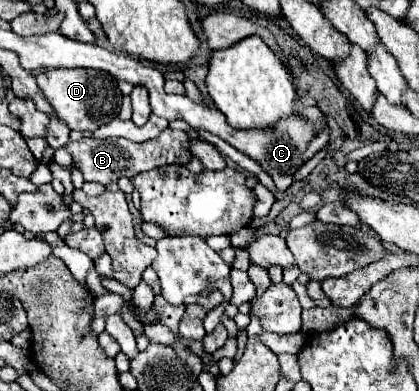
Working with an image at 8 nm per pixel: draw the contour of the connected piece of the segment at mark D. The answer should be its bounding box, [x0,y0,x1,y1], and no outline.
[37,68,121,132]

